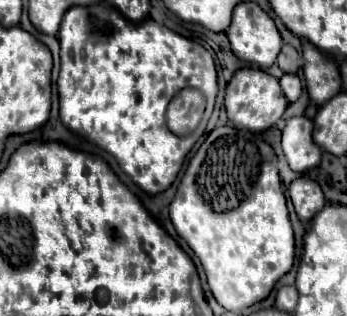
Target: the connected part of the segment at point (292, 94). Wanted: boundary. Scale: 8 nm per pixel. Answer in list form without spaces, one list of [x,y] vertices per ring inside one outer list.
[[[283,74],[283,78],[279,82],[281,82],[281,88],[289,102],[295,102],[301,96],[301,80],[295,74]]]

